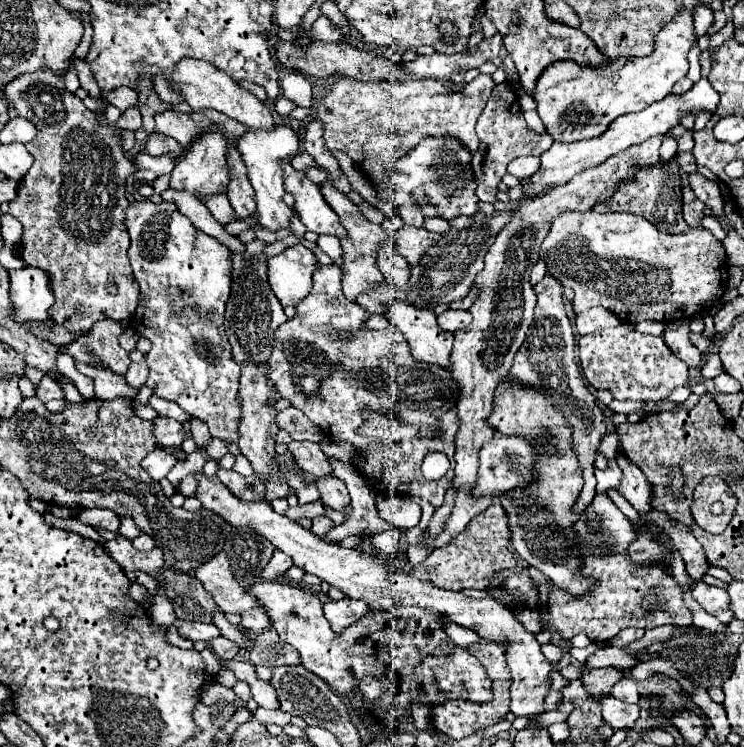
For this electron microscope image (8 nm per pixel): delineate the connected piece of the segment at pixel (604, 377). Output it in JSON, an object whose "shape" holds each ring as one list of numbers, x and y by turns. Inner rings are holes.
{"shape":[[625,323,581,337,579,357,589,385,611,391,619,401,661,401,673,389,687,385,689,377,689,367,667,349,663,337,631,331]]}

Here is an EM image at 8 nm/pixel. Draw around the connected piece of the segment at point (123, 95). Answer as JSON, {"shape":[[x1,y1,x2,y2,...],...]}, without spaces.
{"shape":[[119,87,115,91,103,91,101,95,109,105,115,105,121,111,125,111,129,107,137,107,137,93,129,87]]}

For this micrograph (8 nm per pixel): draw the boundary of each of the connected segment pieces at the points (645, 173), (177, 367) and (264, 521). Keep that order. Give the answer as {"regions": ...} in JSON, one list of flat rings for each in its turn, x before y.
{"regions":[[[671,159,671,163,667,165,655,165,655,167,647,167,637,171,635,179,629,183,621,183,619,189,615,191,615,195,611,197,611,201,597,205,595,209,601,213,635,213,639,217,645,217,647,221,651,221,659,231,663,233,685,233,687,231,687,223,681,215,681,171,677,165,677,159]],[[133,201,127,207,127,231,131,237,129,263,133,267,133,277,139,283,139,307,131,321,133,329,153,343,153,349,145,355,149,363,147,387,155,389,153,393,177,403,191,417,207,423,211,437,217,437,227,443,239,441,239,375,241,367,231,359,231,347,223,331,225,303,231,293,231,255,229,249,217,239,195,229,187,217,179,213,173,203,151,203,151,201]],[[195,473,195,479,199,483,197,487,197,499,201,501,203,509,209,509,223,517,233,527,249,527,255,533,259,533,263,539,271,541,277,549,281,549,285,555,293,559,293,563,307,573,317,575,321,581,327,581,333,587,339,587,347,597,351,599,361,599,369,605,369,609,397,609,401,605,419,605,421,609,431,609,449,621,467,627,479,637,487,637,493,641,501,641,507,649,507,663,513,675,513,685,511,685,511,713,517,717,527,717,527,727,531,729,543,729,543,725,537,721,537,715,545,711,543,701,547,697,547,691,551,687,551,665,541,653,541,645,537,643,535,635,525,631,525,627,515,619,515,615,499,605,497,601,491,599,471,599,463,593,447,591,447,589,437,589,427,581,415,581,409,573,393,573,391,561,385,561,381,557,371,557,365,555,357,549,345,549,339,545,331,545,315,537,311,531,303,529,297,521,291,521,285,515,279,515,271,509,267,501,259,503,245,503,237,499,221,481,217,475,213,479,205,477,203,473]]]}

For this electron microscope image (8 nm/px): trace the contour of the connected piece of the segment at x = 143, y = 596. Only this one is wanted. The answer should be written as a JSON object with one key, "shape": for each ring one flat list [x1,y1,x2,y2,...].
{"shape":[[131,583,129,595,131,595,137,603,145,603,145,601,151,601,151,603,153,603,153,597,149,595,149,591,147,591,143,585,139,585,139,583]]}

